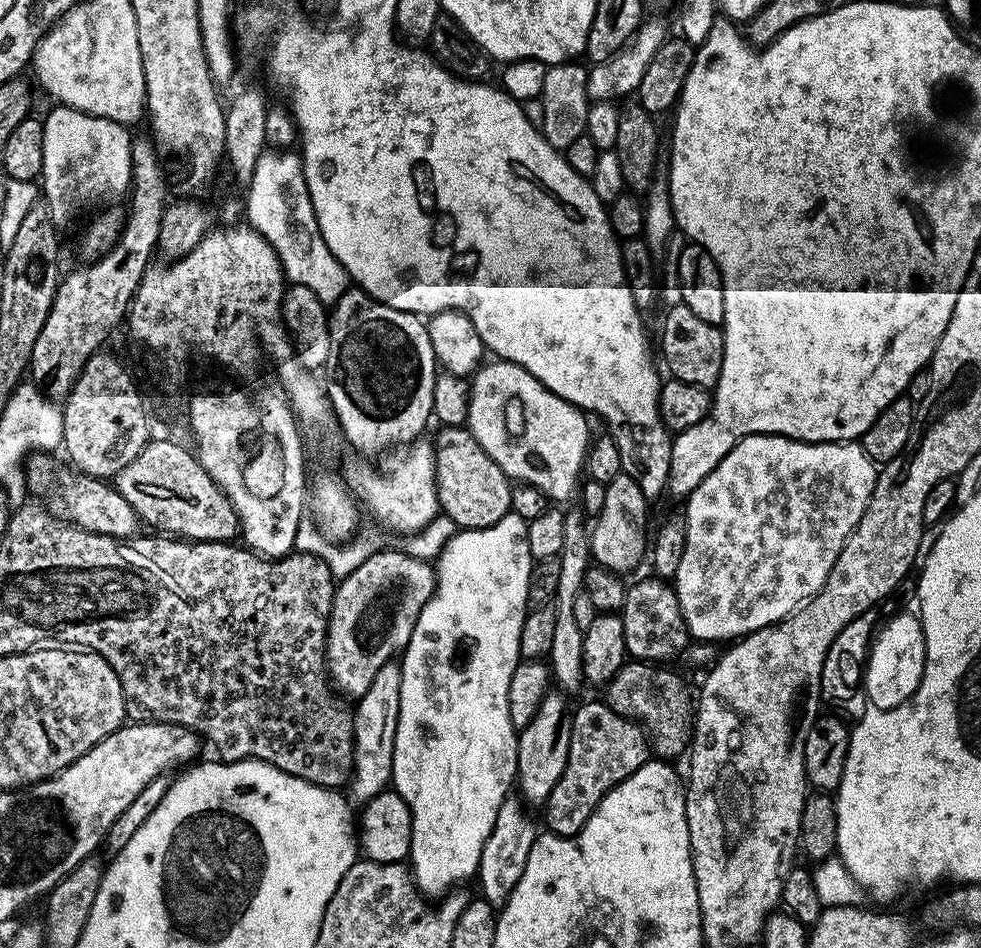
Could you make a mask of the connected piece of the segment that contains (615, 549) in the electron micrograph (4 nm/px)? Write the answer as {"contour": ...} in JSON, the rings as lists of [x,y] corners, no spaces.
{"contour":[[[623,472],[605,485],[605,488],[606,499],[603,508],[596,517],[589,535],[591,557],[603,568],[629,574],[628,572],[634,571],[643,560],[646,560],[648,536],[646,540],[645,526],[648,498],[638,482]]]}

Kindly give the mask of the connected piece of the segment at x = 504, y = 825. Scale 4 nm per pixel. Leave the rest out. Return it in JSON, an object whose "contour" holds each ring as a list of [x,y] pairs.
{"contour":[[[516,794],[509,795],[508,799],[502,802],[502,806],[498,810],[498,818],[494,822],[494,830],[482,850],[478,881],[480,880],[480,888],[484,891],[481,892],[483,899],[493,906],[503,905],[518,886],[518,882],[526,870],[530,850],[538,835],[538,829],[532,825],[532,820],[523,806],[525,807],[521,797]]]}

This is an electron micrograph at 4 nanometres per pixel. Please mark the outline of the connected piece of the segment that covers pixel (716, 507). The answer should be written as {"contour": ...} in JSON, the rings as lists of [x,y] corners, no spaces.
{"contour":[[[757,435],[739,440],[713,472],[693,492],[687,493],[688,520],[682,556],[804,556],[804,576],[794,578],[786,568],[782,594],[776,596],[776,600],[766,600],[764,606],[756,606],[756,614],[750,614],[744,622],[720,622],[714,628],[714,622],[700,624],[704,618],[696,616],[698,612],[685,614],[689,637],[696,642],[732,642],[787,620],[793,612],[817,596],[828,581],[838,554],[842,554],[850,534],[868,508],[877,475],[877,465],[856,442],[808,444],[785,436]]]}

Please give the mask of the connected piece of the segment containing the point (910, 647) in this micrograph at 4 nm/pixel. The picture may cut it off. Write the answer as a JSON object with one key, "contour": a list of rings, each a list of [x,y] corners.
{"contour":[[[898,614],[892,617],[877,631],[865,661],[865,672],[862,681],[862,690],[866,694],[867,703],[876,709],[890,710],[909,700],[917,692],[921,684],[922,674],[925,672],[925,632],[922,630],[919,617],[915,614]]]}

